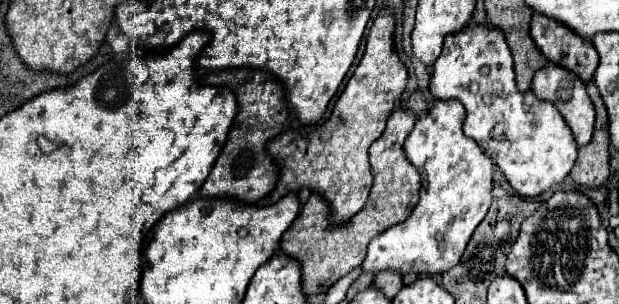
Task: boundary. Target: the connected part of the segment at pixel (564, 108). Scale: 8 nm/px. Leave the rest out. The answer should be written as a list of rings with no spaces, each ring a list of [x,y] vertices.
[[[547,63],[543,69],[537,71],[537,75],[533,77],[533,85],[531,85],[533,93],[539,97],[539,99],[549,99],[555,103],[555,107],[559,109],[559,113],[565,117],[567,125],[571,127],[573,135],[575,135],[575,141],[579,143],[579,147],[587,145],[591,141],[591,135],[593,135],[593,123],[595,123],[595,109],[593,109],[593,103],[585,91],[585,83],[579,79],[579,75],[571,73],[569,69],[565,67],[559,67],[559,65],[553,65],[553,63]]]

